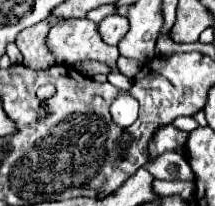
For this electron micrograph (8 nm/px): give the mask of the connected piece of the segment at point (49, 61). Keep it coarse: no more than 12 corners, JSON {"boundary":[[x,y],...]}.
{"boundary":[[47,21],[19,33],[25,67],[55,63],[47,49]]}

